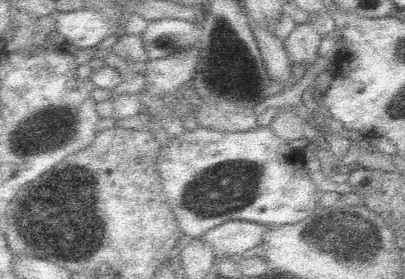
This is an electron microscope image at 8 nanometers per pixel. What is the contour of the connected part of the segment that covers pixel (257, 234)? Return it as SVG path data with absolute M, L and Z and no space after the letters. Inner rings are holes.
M225 221L221 227L213 227L203 238L209 242L217 255L231 255L247 251L259 245L265 237L267 227L263 223L245 223L245 221Z

